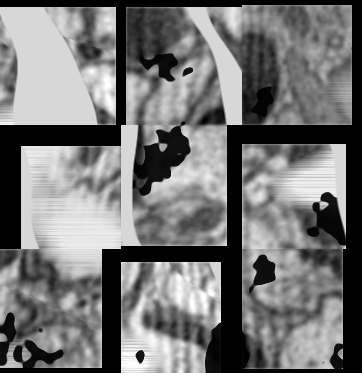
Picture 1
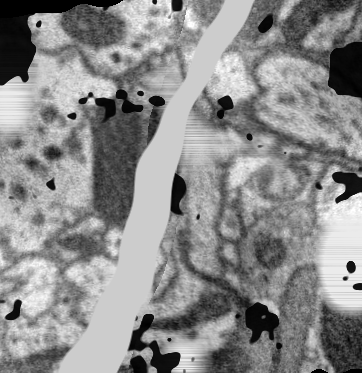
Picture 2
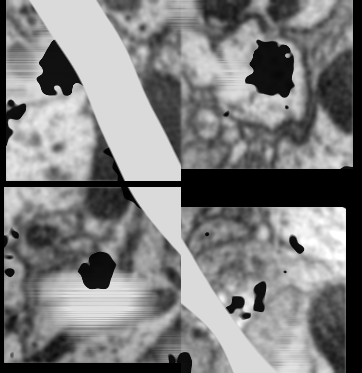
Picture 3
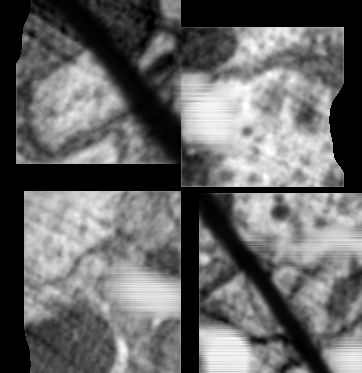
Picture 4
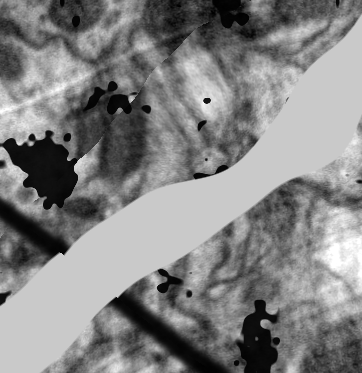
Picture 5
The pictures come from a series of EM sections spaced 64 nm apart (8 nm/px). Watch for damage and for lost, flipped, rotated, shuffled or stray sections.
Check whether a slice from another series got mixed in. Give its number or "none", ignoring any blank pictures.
none

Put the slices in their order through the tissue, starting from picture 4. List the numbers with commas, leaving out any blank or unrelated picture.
4, 5, 2, 3, 1

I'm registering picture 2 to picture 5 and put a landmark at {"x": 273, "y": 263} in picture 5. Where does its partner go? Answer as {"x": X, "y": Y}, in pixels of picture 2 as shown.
{"x": 273, "y": 225}

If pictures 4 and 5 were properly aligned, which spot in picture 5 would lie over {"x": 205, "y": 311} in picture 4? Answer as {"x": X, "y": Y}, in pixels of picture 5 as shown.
{"x": 199, "y": 339}

